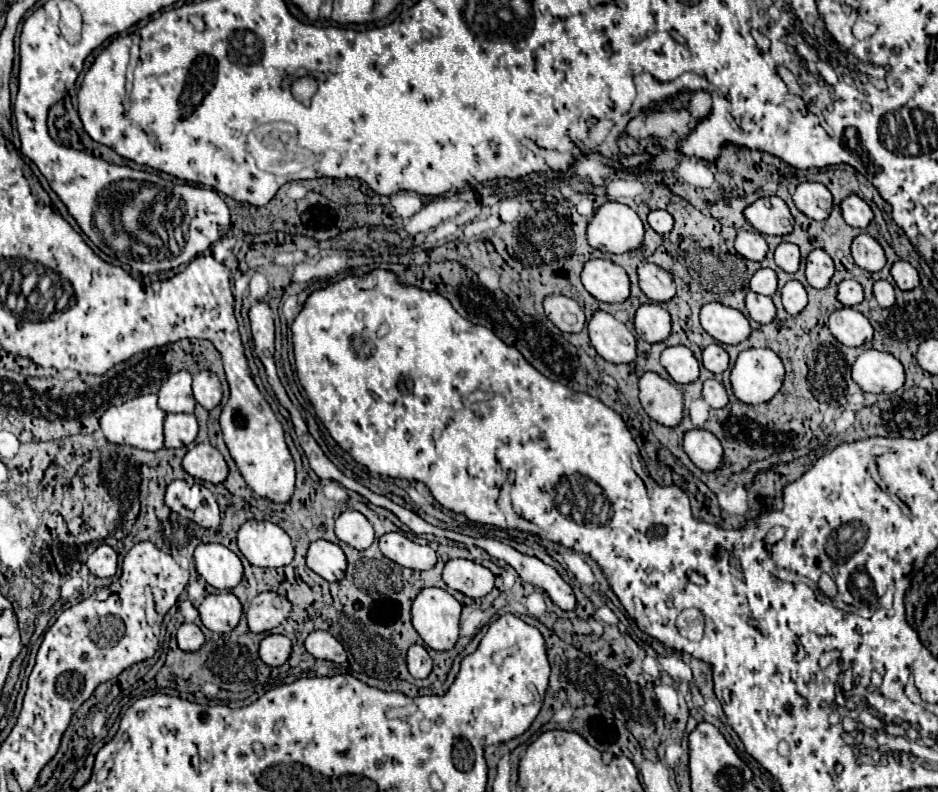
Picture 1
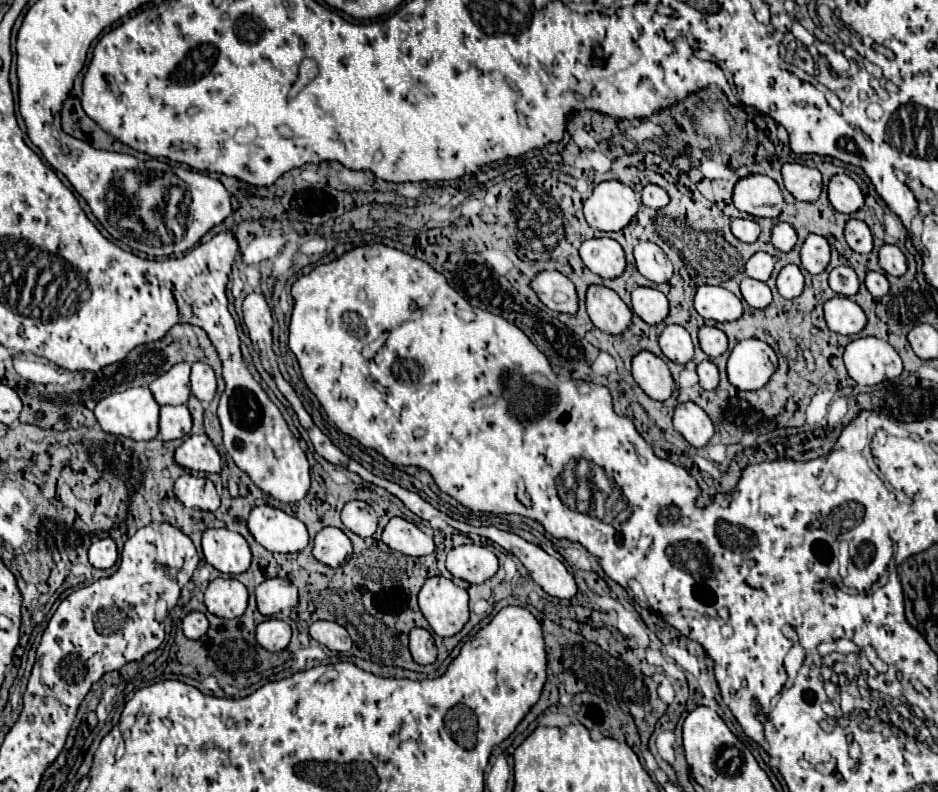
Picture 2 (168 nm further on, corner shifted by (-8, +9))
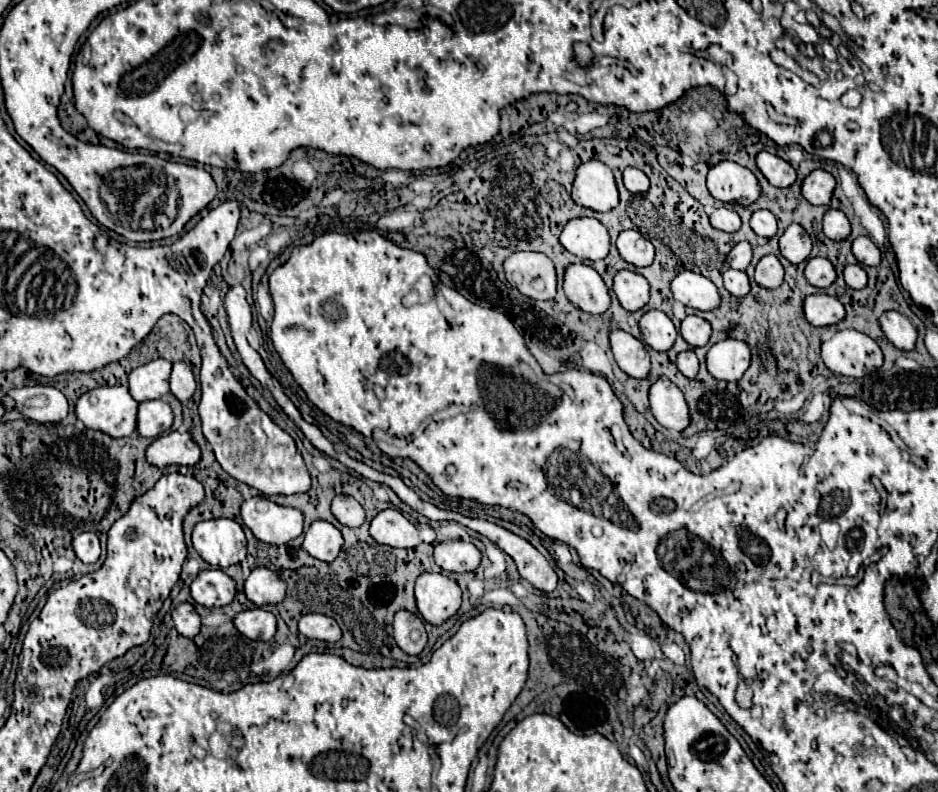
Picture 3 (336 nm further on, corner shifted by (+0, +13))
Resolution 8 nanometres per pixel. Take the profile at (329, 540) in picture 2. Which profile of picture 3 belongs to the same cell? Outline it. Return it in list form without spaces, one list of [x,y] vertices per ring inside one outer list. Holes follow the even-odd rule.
[[[314,521],[304,535],[304,549],[326,563],[332,563],[342,549],[342,533],[328,521]]]

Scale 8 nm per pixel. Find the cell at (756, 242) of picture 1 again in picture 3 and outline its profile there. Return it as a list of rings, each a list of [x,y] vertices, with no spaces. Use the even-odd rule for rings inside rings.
[[[716,209],[712,215],[710,215],[710,223],[714,229],[718,231],[726,231],[726,233],[736,233],[740,227],[742,227],[742,219],[736,211],[732,209]]]

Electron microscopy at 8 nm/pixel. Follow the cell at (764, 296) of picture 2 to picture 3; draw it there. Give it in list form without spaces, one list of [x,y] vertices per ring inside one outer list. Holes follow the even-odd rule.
[[[728,269],[724,273],[724,287],[734,295],[734,297],[746,297],[750,293],[750,279],[744,271]]]

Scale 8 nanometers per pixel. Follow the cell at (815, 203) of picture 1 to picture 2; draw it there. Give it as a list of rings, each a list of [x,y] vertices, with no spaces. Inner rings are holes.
[[[784,163],[782,169],[784,187],[800,201],[812,201],[818,199],[822,191],[822,175],[818,169],[798,165],[798,163]]]

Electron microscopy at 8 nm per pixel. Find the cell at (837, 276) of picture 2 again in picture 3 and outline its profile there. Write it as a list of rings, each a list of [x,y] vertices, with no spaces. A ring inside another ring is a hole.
[[[824,257],[808,259],[804,275],[806,275],[806,281],[818,289],[826,289],[836,281],[836,269]]]

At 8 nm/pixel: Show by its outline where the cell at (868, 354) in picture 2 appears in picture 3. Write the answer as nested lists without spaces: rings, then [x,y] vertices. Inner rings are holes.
[[[856,329],[838,331],[830,341],[824,341],[822,359],[832,373],[850,379],[874,373],[884,363],[880,345]]]

